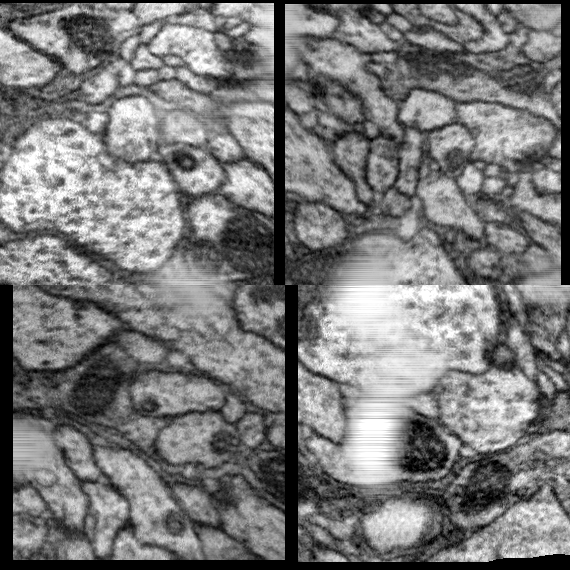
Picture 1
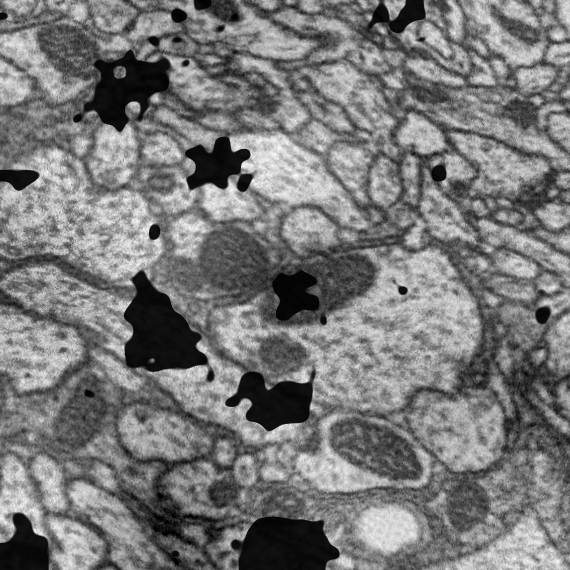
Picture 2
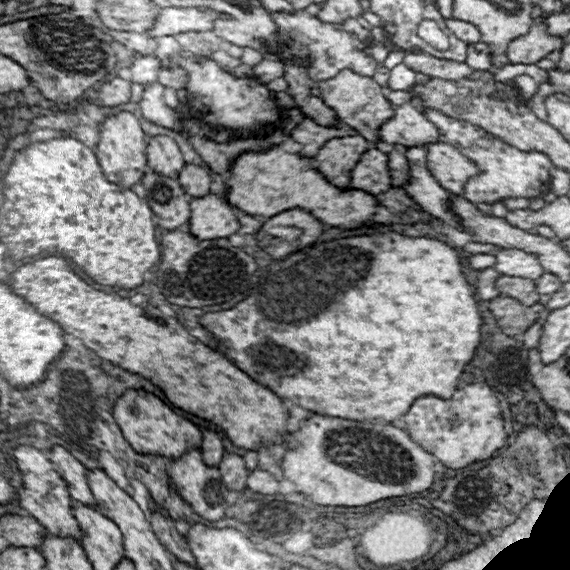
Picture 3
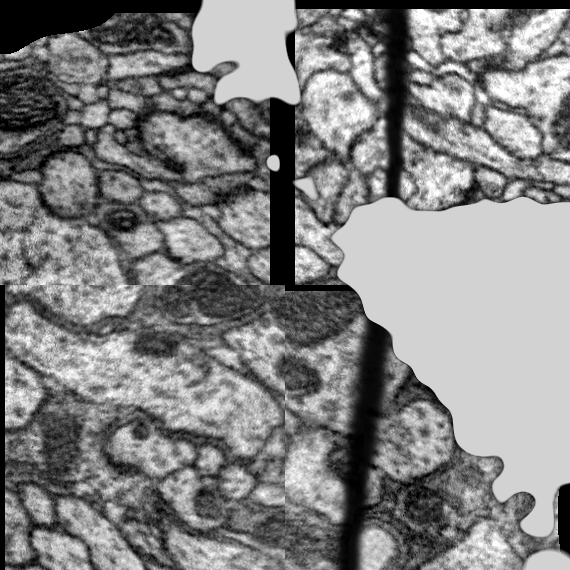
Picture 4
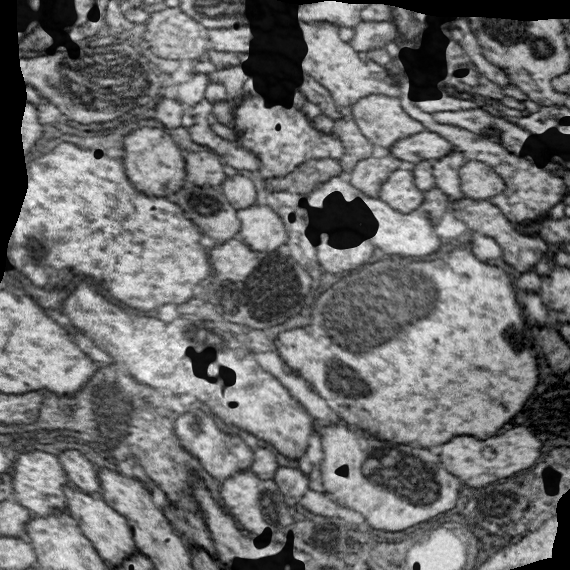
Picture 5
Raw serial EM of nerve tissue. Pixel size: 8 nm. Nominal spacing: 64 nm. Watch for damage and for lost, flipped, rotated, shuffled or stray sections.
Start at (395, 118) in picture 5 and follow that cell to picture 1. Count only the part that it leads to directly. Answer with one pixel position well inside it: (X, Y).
(339, 62)

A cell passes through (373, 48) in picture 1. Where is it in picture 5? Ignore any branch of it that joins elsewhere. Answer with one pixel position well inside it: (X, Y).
(319, 51)

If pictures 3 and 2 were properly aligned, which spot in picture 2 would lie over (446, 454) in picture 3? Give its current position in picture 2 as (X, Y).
(444, 453)

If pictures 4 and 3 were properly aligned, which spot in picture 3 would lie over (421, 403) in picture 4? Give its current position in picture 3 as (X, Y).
(481, 388)

